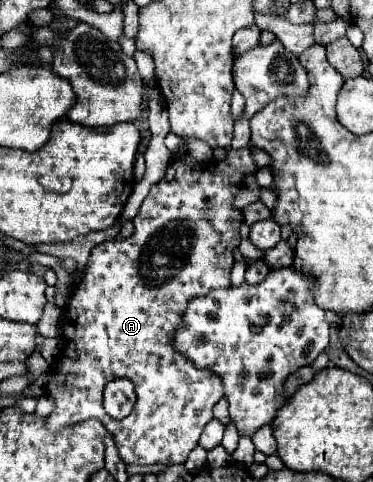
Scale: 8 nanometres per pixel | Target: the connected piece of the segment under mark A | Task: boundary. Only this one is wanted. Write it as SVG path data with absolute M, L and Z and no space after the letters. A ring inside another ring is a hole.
M243 147L243 149L231 149L227 161L223 163L215 163L215 161L197 161L193 157L185 157L185 159L173 159L167 167L167 173L163 175L163 179L153 185L149 189L149 195L145 197L143 205L141 205L141 213L133 219L135 223L135 233L129 239L123 241L105 241L101 245L97 245L91 251L91 257L87 261L87 273L85 277L73 287L73 295L71 295L71 307L63 313L65 321L63 321L63 339L65 339L65 347L69 347L69 351L63 353L63 357L57 361L57 365L53 367L53 381L47 389L47 393L55 399L55 411L49 415L47 421L47 429L49 431L59 431L71 423L79 423L83 419L91 419L97 417L107 431L113 433L119 455L125 463L135 463L135 465L175 465L175 463L185 463L189 451L197 445L199 435L203 431L203 427L213 419L213 407L215 403L223 397L223 385L219 383L219 379L215 379L215 375L211 375L211 371L199 371L195 367L191 367L191 363L187 363L187 359L183 359L181 355L175 355L175 349L171 347L171 343L167 343L167 339L171 339L171 327L175 327L175 323L179 323L179 311L183 311L183 307L187 307L187 299L191 299L191 295L199 295L199 291L211 291L213 287L227 287L227 283L231 283L231 265L233 265L233 249L239 245L241 235L239 235L239 227L243 223L243 213L241 209L235 207L233 199L239 193L239 189L243 187L243 179L247 175L253 175L259 167L253 161L251 149ZM113 379L129 379L135 385L135 407L131 411L131 415L127 415L125 419L117 421L111 419L101 403L103 397L103 387L113 381Z

